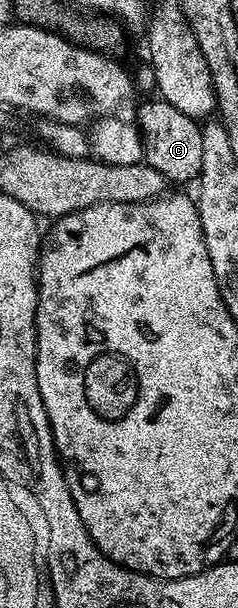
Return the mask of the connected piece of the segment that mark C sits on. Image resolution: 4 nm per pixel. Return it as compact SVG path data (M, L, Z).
M154 98L154 100L145 100L138 106L135 127L141 133L141 145L145 151L144 163L155 166L155 170L159 170L159 174L163 174L166 181L173 183L174 180L177 184L185 184L188 180L196 181L200 177L203 166L203 134L198 121L183 114L183 110L175 110L171 102Z

